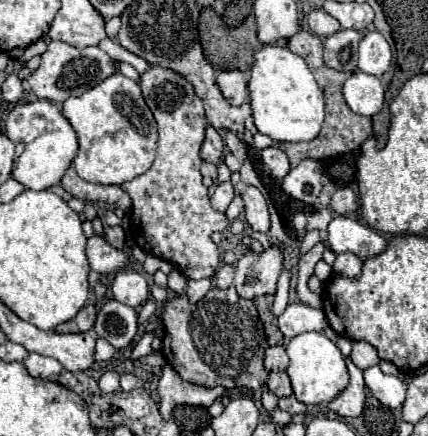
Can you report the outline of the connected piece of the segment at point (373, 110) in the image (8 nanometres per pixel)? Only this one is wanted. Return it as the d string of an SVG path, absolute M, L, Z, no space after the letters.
M354 71L344 83L344 99L358 115L376 115L384 105L384 87L378 77Z

